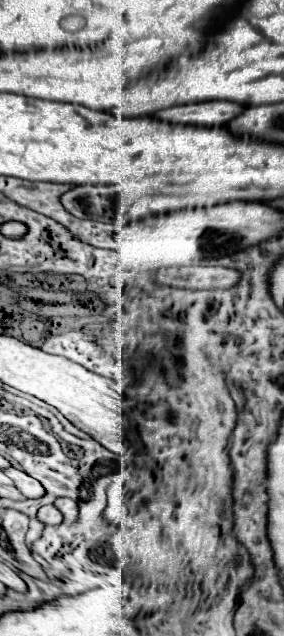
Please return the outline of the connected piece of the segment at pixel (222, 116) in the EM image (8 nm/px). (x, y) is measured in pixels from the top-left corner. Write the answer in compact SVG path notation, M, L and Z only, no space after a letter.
M209 100L183 106L171 106L153 114L153 118L169 124L197 124L197 126L225 126L239 116L245 106L227 100Z

